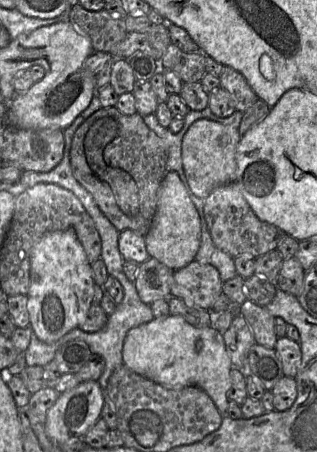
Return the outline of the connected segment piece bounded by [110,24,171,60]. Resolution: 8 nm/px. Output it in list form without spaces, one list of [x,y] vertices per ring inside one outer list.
[[[163,24],[152,25],[145,32],[128,32],[121,42],[111,48],[110,54],[126,59],[134,52],[142,51],[160,60],[170,43],[168,28]]]

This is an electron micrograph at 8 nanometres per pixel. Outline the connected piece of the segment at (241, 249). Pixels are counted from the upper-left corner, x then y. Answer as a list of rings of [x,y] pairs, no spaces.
[[[237,183],[215,188],[204,200],[204,214],[214,244],[231,255],[251,255],[257,258],[275,250],[287,234],[276,226],[261,221],[244,198]]]

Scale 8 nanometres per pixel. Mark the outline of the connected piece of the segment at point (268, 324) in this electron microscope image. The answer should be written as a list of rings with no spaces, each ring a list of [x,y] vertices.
[[[246,300],[240,306],[242,315],[249,324],[256,343],[267,348],[274,348],[278,337],[275,332],[275,317],[267,309],[250,300]]]

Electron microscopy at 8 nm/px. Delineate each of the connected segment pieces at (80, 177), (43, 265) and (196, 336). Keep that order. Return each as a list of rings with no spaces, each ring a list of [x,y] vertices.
[[[115,106],[100,108],[75,131],[70,148],[70,165],[75,179],[93,196],[101,212],[121,232],[129,229],[145,236],[156,213],[159,189],[167,173],[168,149],[137,112],[122,114]]]
[[[73,229],[45,233],[30,254],[28,312],[33,335],[53,343],[85,321],[94,295],[92,265]]]
[[[169,314],[167,316],[159,316],[153,318],[151,321],[142,324],[140,326],[134,327],[130,329],[125,337],[124,344],[123,344],[123,349],[122,349],[122,357],[123,357],[123,365],[125,365],[128,369],[131,371],[148,378],[155,383],[158,383],[162,385],[165,388],[168,389],[181,389],[187,386],[197,386],[204,390],[212,399],[214,402],[215,406],[217,407],[218,411],[220,414],[223,415],[224,418],[224,413],[226,412],[228,406],[229,406],[229,398],[228,398],[228,392],[229,389],[231,388],[231,370],[233,368],[230,356],[227,353],[226,347],[225,347],[225,342],[223,339],[223,334],[220,333],[218,330],[212,328],[212,327],[205,327],[205,328],[197,328],[191,324],[189,324],[183,317],[179,315],[173,315]]]

